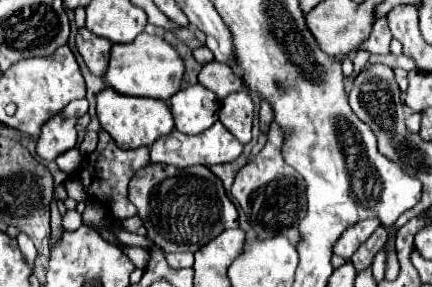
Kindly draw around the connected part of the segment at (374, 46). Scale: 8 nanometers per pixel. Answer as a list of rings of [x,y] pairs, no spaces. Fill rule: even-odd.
[[[377,19],[369,39],[365,39],[359,49],[367,51],[371,55],[387,55],[391,39],[393,39],[393,35],[391,35],[391,31],[387,27],[387,19]]]

